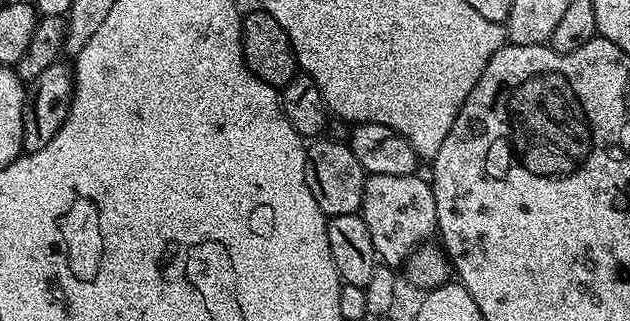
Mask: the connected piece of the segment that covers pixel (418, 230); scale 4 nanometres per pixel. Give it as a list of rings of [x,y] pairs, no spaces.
[[[374,174],[365,182],[362,215],[366,230],[374,242],[377,257],[385,265],[403,265],[408,257],[425,242],[433,239],[436,232],[436,203],[434,190],[420,174]]]

